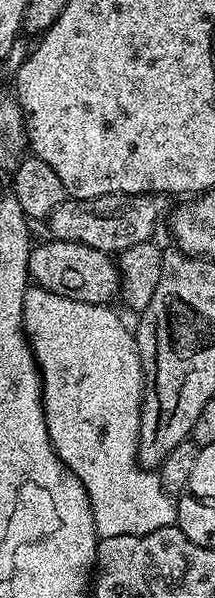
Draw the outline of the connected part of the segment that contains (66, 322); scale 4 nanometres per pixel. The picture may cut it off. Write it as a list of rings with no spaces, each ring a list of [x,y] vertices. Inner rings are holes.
[[[33,285],[25,294],[21,314],[25,337],[33,348],[37,370],[41,372],[41,400],[45,402],[47,433],[57,456],[83,485],[100,538],[146,535],[172,526],[177,519],[176,502],[161,484],[160,474],[156,470],[146,470],[138,462],[138,440],[143,435],[141,398],[145,391],[147,395],[147,371],[141,368],[138,340],[135,335],[133,339],[113,309],[109,305],[68,299],[64,293]]]

